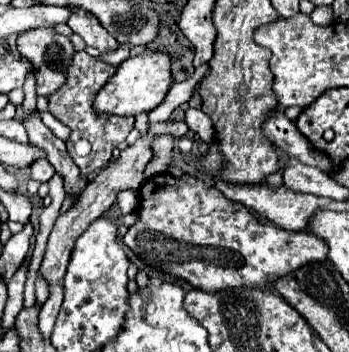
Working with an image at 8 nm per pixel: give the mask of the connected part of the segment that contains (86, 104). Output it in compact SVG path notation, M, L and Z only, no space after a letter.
M84 50L74 54L74 60L68 68L68 78L66 84L50 94L50 106L48 110L62 122L66 124L72 134L68 138L68 154L74 160L74 164L82 170L82 178L88 178L90 172L100 170L110 164L112 160L112 150L126 140L128 132L134 128L134 118L132 116L108 116L108 114L96 114L92 110L92 102L98 94L98 90L106 84L106 80L116 72L116 68L100 62L98 58L88 56Z

